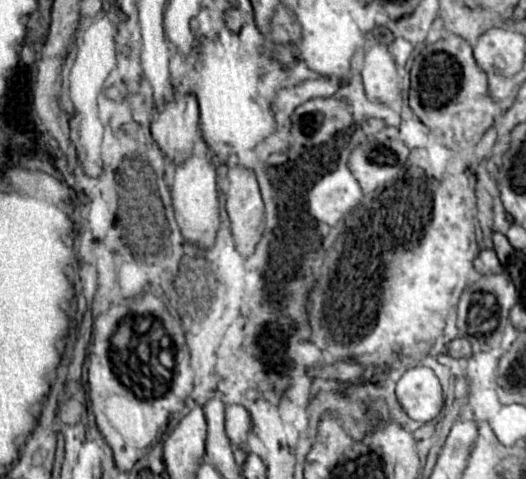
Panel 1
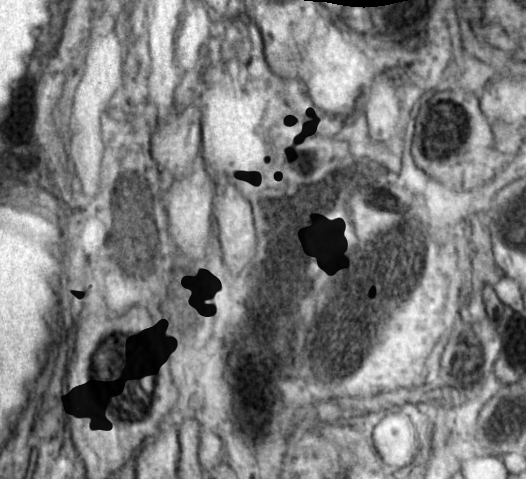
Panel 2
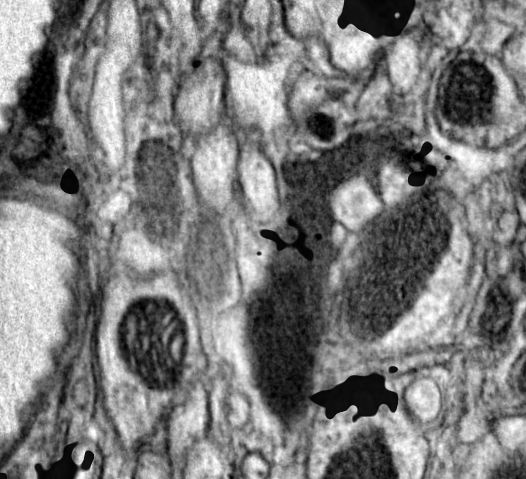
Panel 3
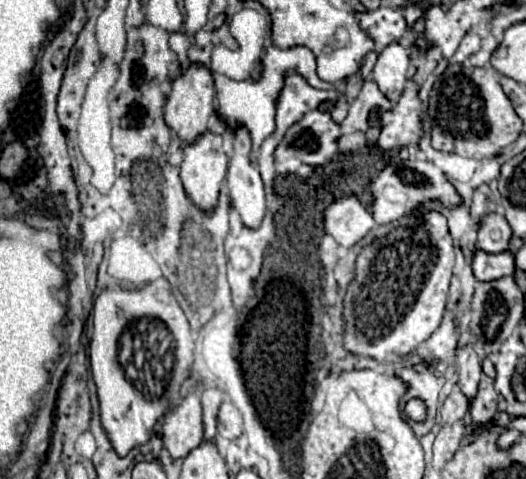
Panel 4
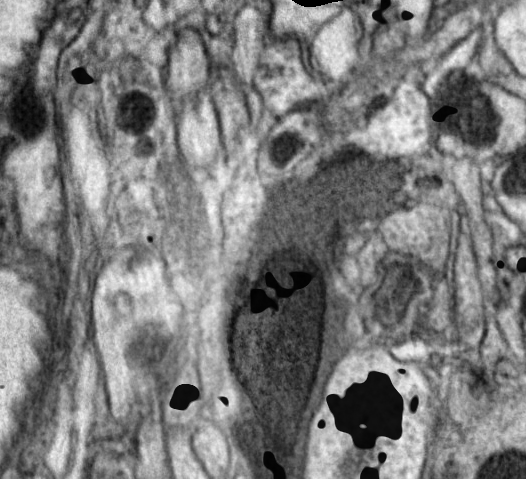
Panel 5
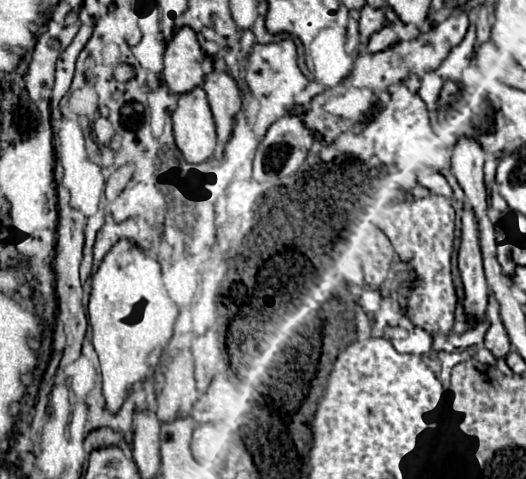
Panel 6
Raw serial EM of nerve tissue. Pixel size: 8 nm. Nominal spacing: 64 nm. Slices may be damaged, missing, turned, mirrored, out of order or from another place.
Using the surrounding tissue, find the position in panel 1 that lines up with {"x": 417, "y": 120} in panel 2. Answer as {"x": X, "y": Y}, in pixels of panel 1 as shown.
{"x": 412, "y": 73}

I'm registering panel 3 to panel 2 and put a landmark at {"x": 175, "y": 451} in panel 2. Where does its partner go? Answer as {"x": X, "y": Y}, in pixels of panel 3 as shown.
{"x": 206, "y": 419}

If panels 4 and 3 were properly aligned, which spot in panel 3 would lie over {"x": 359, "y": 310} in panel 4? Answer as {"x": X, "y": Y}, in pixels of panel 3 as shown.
{"x": 366, "y": 297}

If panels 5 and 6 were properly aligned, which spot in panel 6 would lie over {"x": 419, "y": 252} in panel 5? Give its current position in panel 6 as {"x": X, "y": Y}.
{"x": 423, "y": 247}

